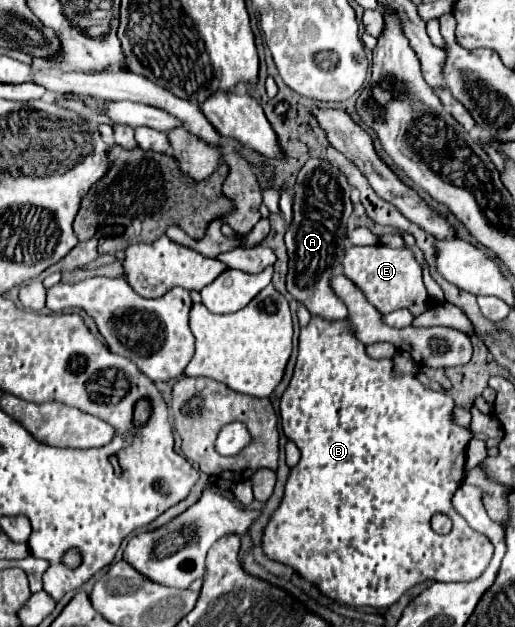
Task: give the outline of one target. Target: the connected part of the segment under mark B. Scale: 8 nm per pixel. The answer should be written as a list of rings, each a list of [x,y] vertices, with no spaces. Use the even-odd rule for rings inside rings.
[[[317,316],[311,318],[309,326],[301,330],[299,334],[299,354],[297,354],[297,364],[293,378],[287,386],[287,390],[281,396],[281,420],[283,420],[283,430],[287,438],[291,438],[297,448],[301,450],[301,460],[297,466],[291,468],[285,484],[285,494],[279,504],[279,508],[273,512],[269,518],[267,526],[263,528],[263,538],[261,538],[261,548],[265,556],[269,556],[275,562],[281,562],[289,568],[293,568],[301,578],[307,582],[315,584],[321,594],[327,598],[335,600],[337,604],[361,608],[361,606],[371,606],[371,608],[389,608],[395,604],[411,586],[423,582],[423,580],[437,580],[437,582],[463,582],[463,580],[473,580],[477,578],[485,566],[489,564],[493,556],[493,544],[479,532],[471,530],[457,512],[453,512],[451,506],[451,496],[459,488],[463,480],[463,470],[465,470],[465,446],[473,438],[469,428],[461,428],[451,420],[451,410],[455,408],[455,402],[449,394],[445,392],[433,392],[425,390],[421,382],[415,376],[393,376],[391,374],[391,360],[373,360],[365,356],[365,346],[353,338],[351,332],[347,332],[345,320],[339,322],[325,322]],[[437,512],[445,512],[449,520],[453,522],[453,528],[449,534],[437,534],[431,528],[431,518]]]

